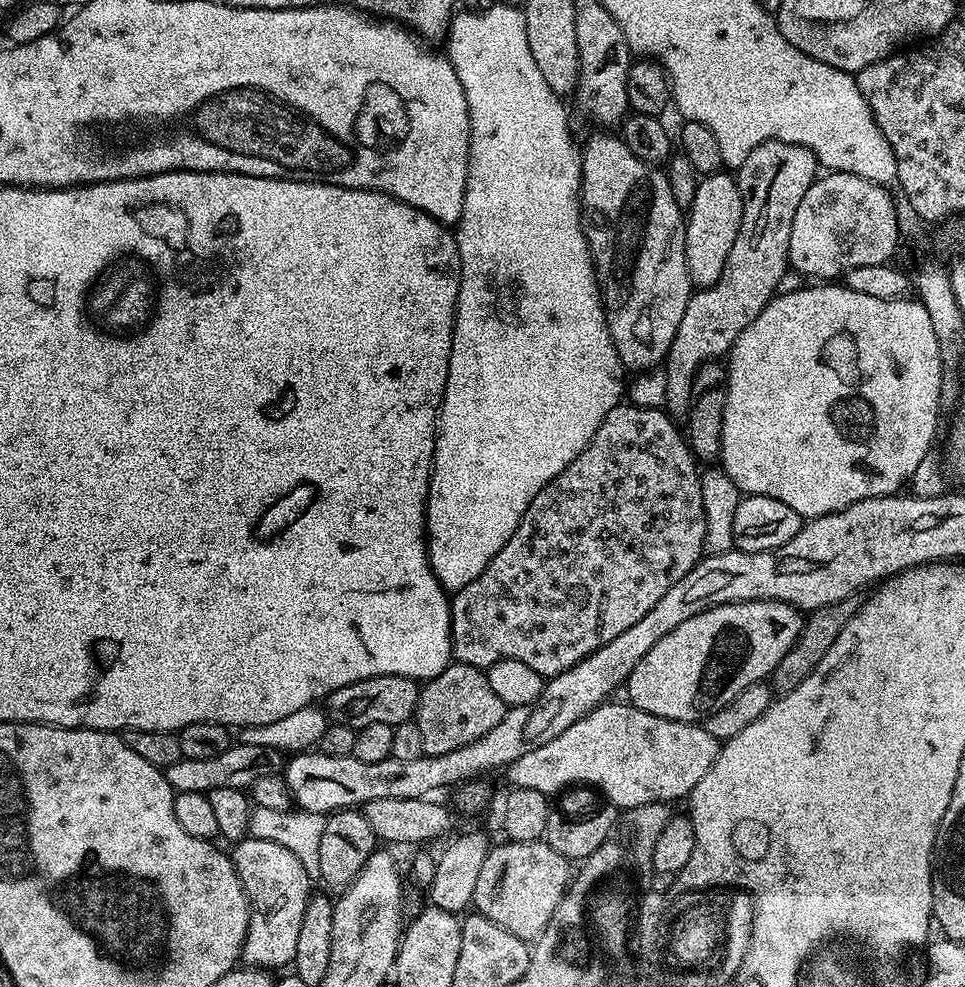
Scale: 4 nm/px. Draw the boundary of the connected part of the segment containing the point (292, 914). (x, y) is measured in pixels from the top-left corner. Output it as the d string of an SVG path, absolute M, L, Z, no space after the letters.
M247 838L235 841L231 849L232 864L248 895L248 933L244 939L242 960L245 965L265 970L277 970L283 964L292 964L298 946L298 934L302 930L302 914L310 899L306 866L278 842L266 842L263 838Z

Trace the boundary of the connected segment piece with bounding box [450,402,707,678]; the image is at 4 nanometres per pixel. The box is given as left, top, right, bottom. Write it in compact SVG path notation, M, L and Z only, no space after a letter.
M631 402L616 404L614 410L610 410L606 418L602 418L602 426L598 426L586 450L582 450L582 454L578 454L578 458L574 458L574 462L570 462L570 466L566 466L566 470L558 474L558 478L547 484L538 498L534 498L534 502L530 502L522 522L518 522L518 530L514 530L510 542L506 542L506 546L502 546L502 550L494 554L490 566L486 566L486 570L482 570L482 574L478 574L478 578L474 578L470 586L451 597L452 654L459 663L488 670L491 664L492 667L499 665L501 660L517 660L526 662L530 670L545 678L562 674L606 642L618 638L622 630L630 630L630 626L634 626L634 622L638 622L642 614L654 610L654 602L658 602L658 598L662 598L662 594L666 594L666 590L670 590L670 586L674 586L678 578L685 576L701 560L706 552L704 544L707 532L700 485L702 472L700 468L696 469L698 461L692 455L685 433L681 429L679 432L676 424L677 421L664 408L643 408Z

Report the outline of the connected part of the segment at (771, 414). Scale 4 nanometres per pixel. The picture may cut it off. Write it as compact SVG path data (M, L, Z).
M816 282L811 286L813 288L796 288L793 292L781 291L773 296L771 302L762 310L762 314L758 314L758 318L754 318L754 322L750 322L750 326L746 326L746 330L742 330L742 334L738 334L732 351L727 353L728 393L726 394L726 414L722 418L722 446L720 447L719 459L723 471L733 480L734 486L740 489L741 493L750 496L778 498L778 502L786 502L786 506L798 510L798 514L803 516L805 521L810 521L826 514L834 514L846 506L866 498L897 495L903 489L900 487L903 484L905 487L911 481L914 470L918 470L918 462L922 462L922 458L926 458L933 451L932 443L936 440L936 427L940 424L940 412L942 413L940 391L942 390L942 374L944 373L942 370L942 354L938 350L938 337L934 335L934 326L930 322L930 314L926 314L926 306L922 306L919 299L887 300L886 298L873 298L870 294L862 294L858 290L849 288L840 282Z

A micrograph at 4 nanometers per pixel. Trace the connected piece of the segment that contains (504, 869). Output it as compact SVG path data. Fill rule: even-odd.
M543 839L534 842L503 842L497 846L489 847L486 862L482 862L482 870L478 873L478 882L474 886L472 904L479 915L490 922L502 926L519 940L535 942L543 936L547 924L551 920L560 899L564 896L570 881L570 861L558 850L554 850Z

